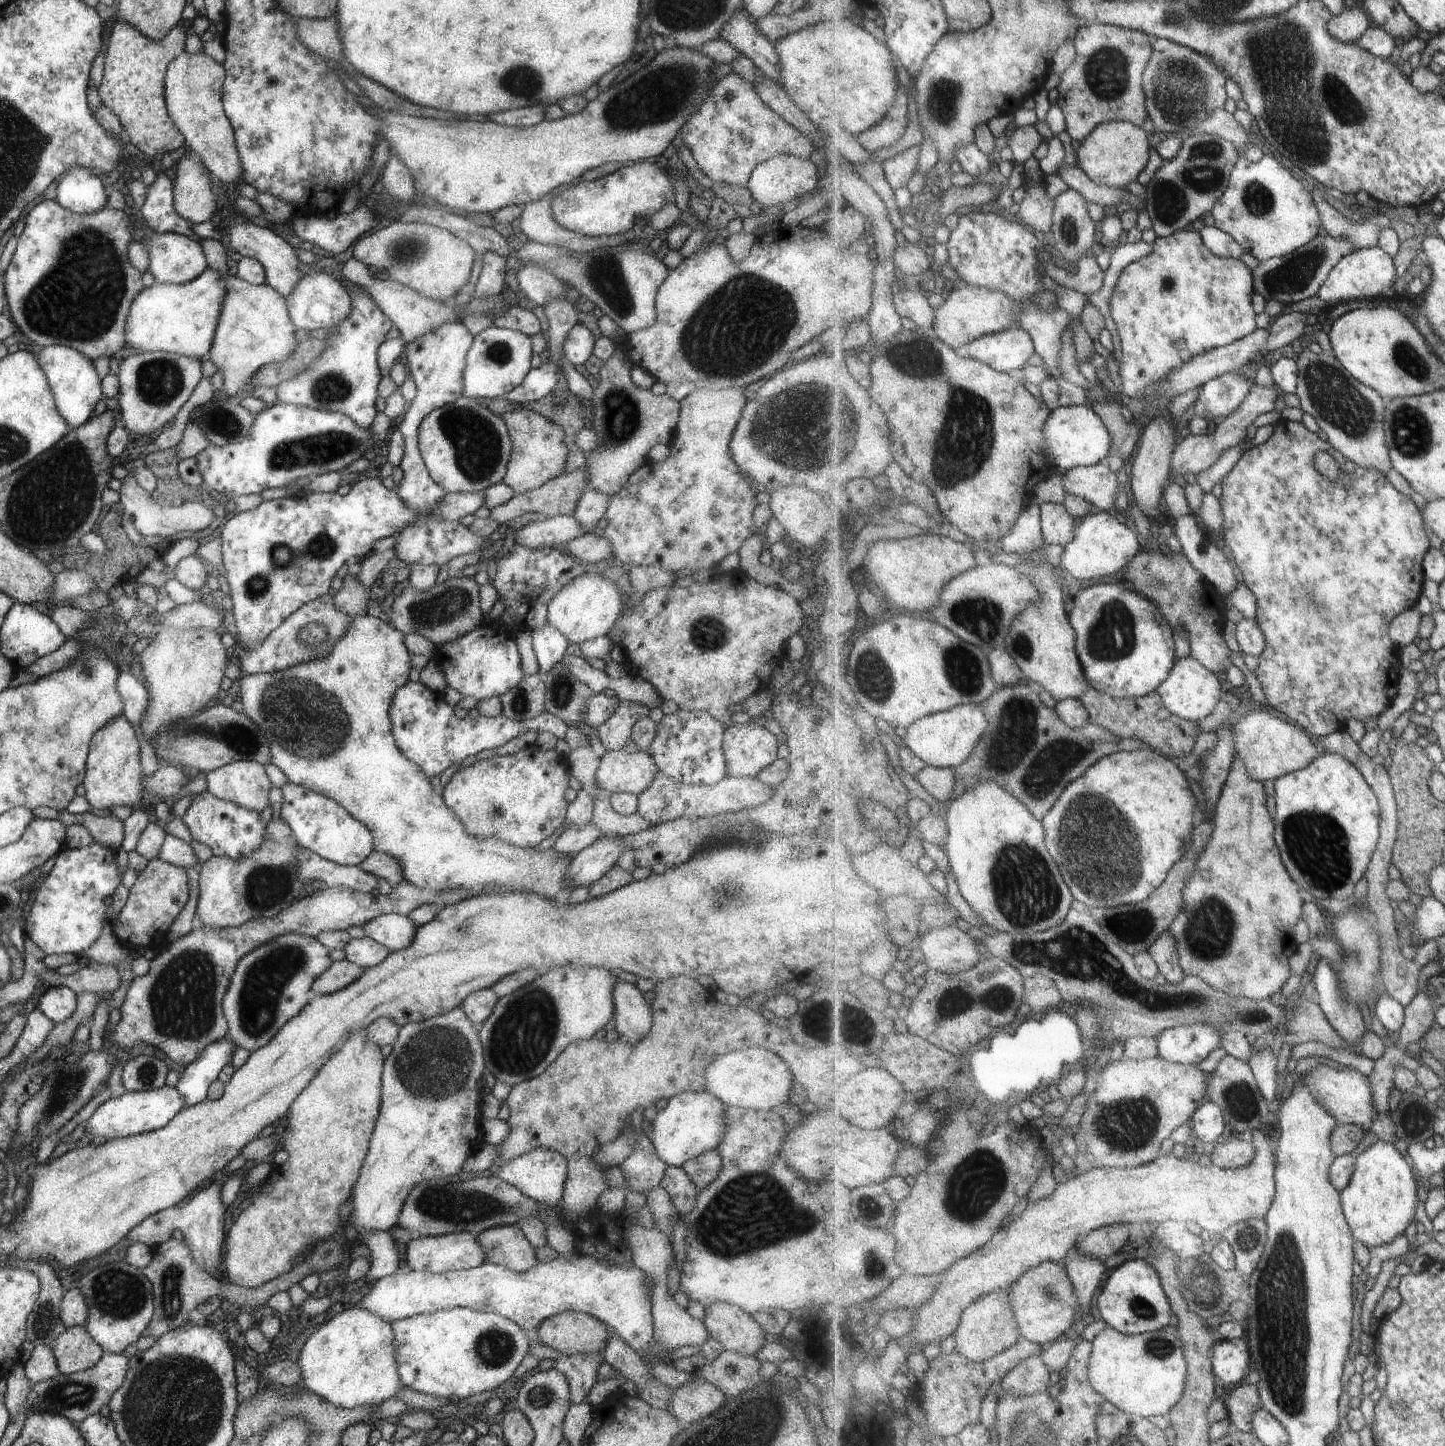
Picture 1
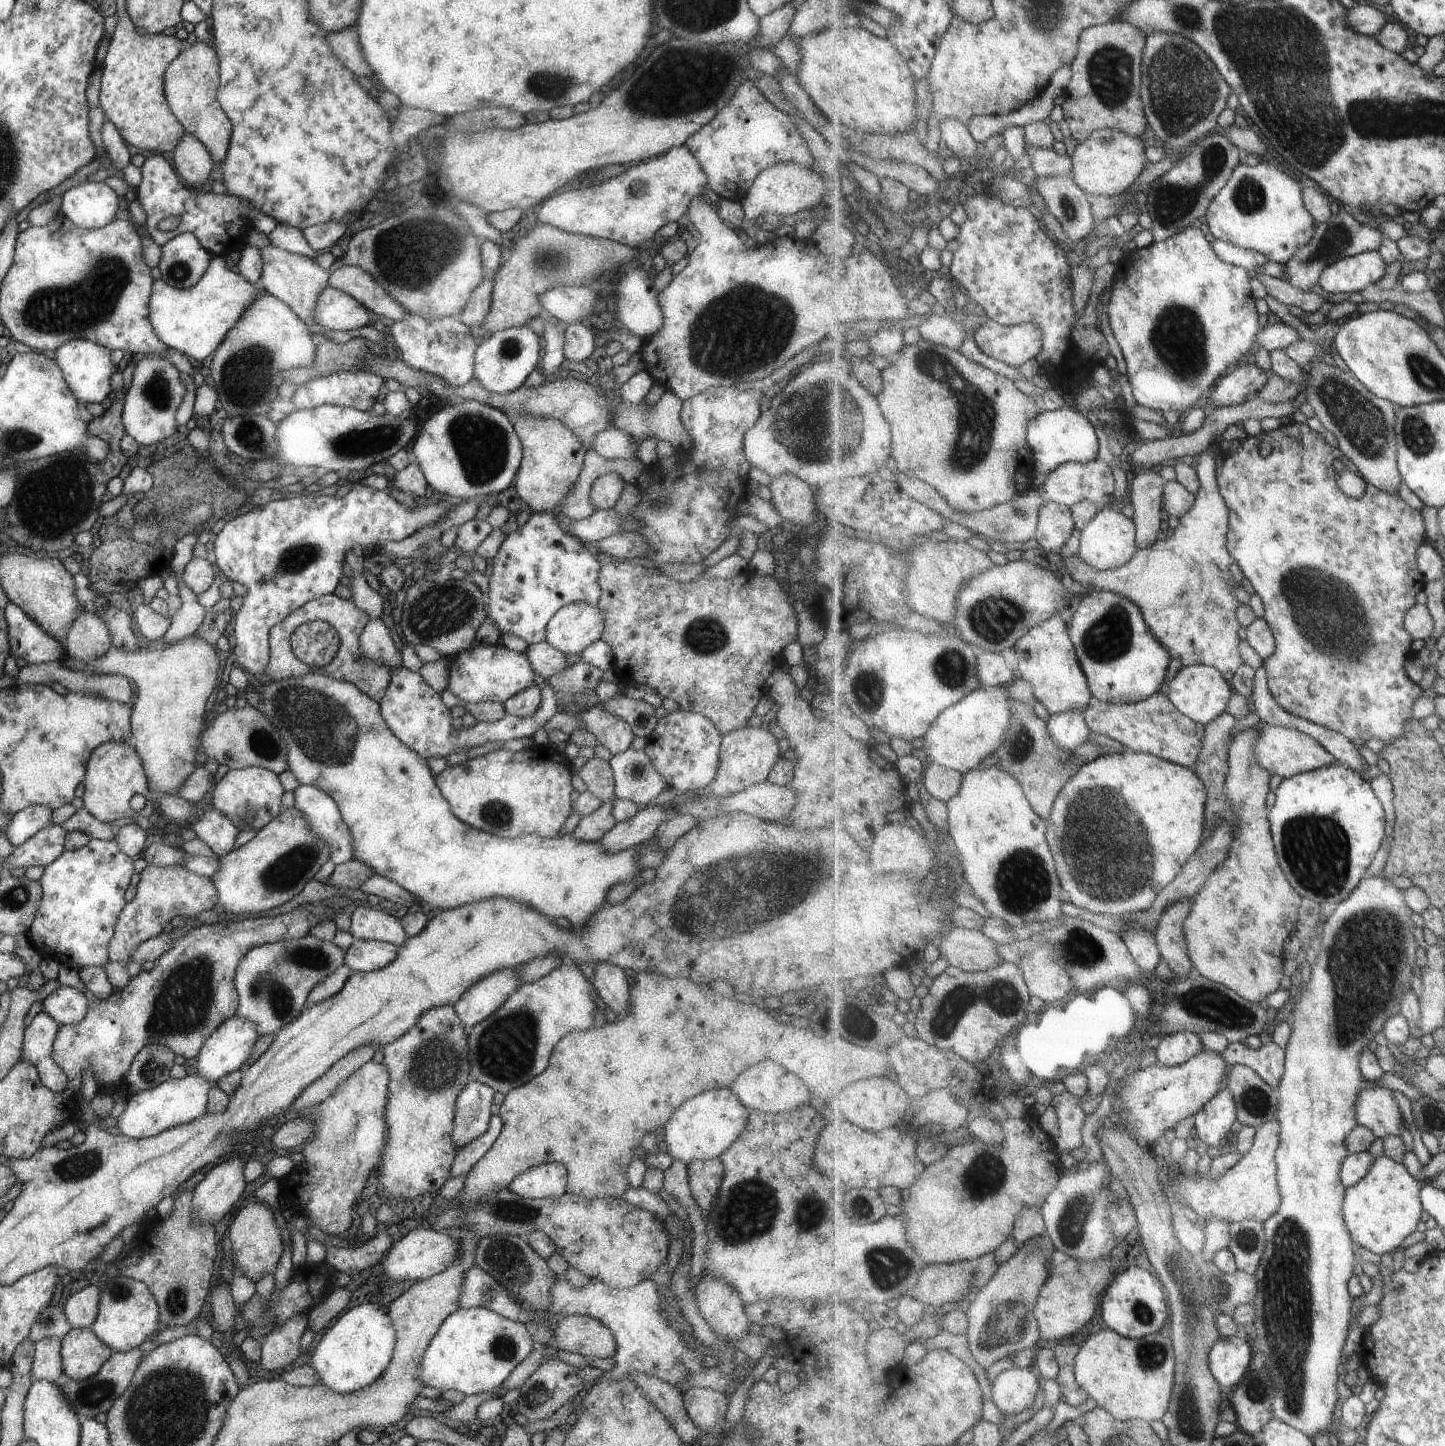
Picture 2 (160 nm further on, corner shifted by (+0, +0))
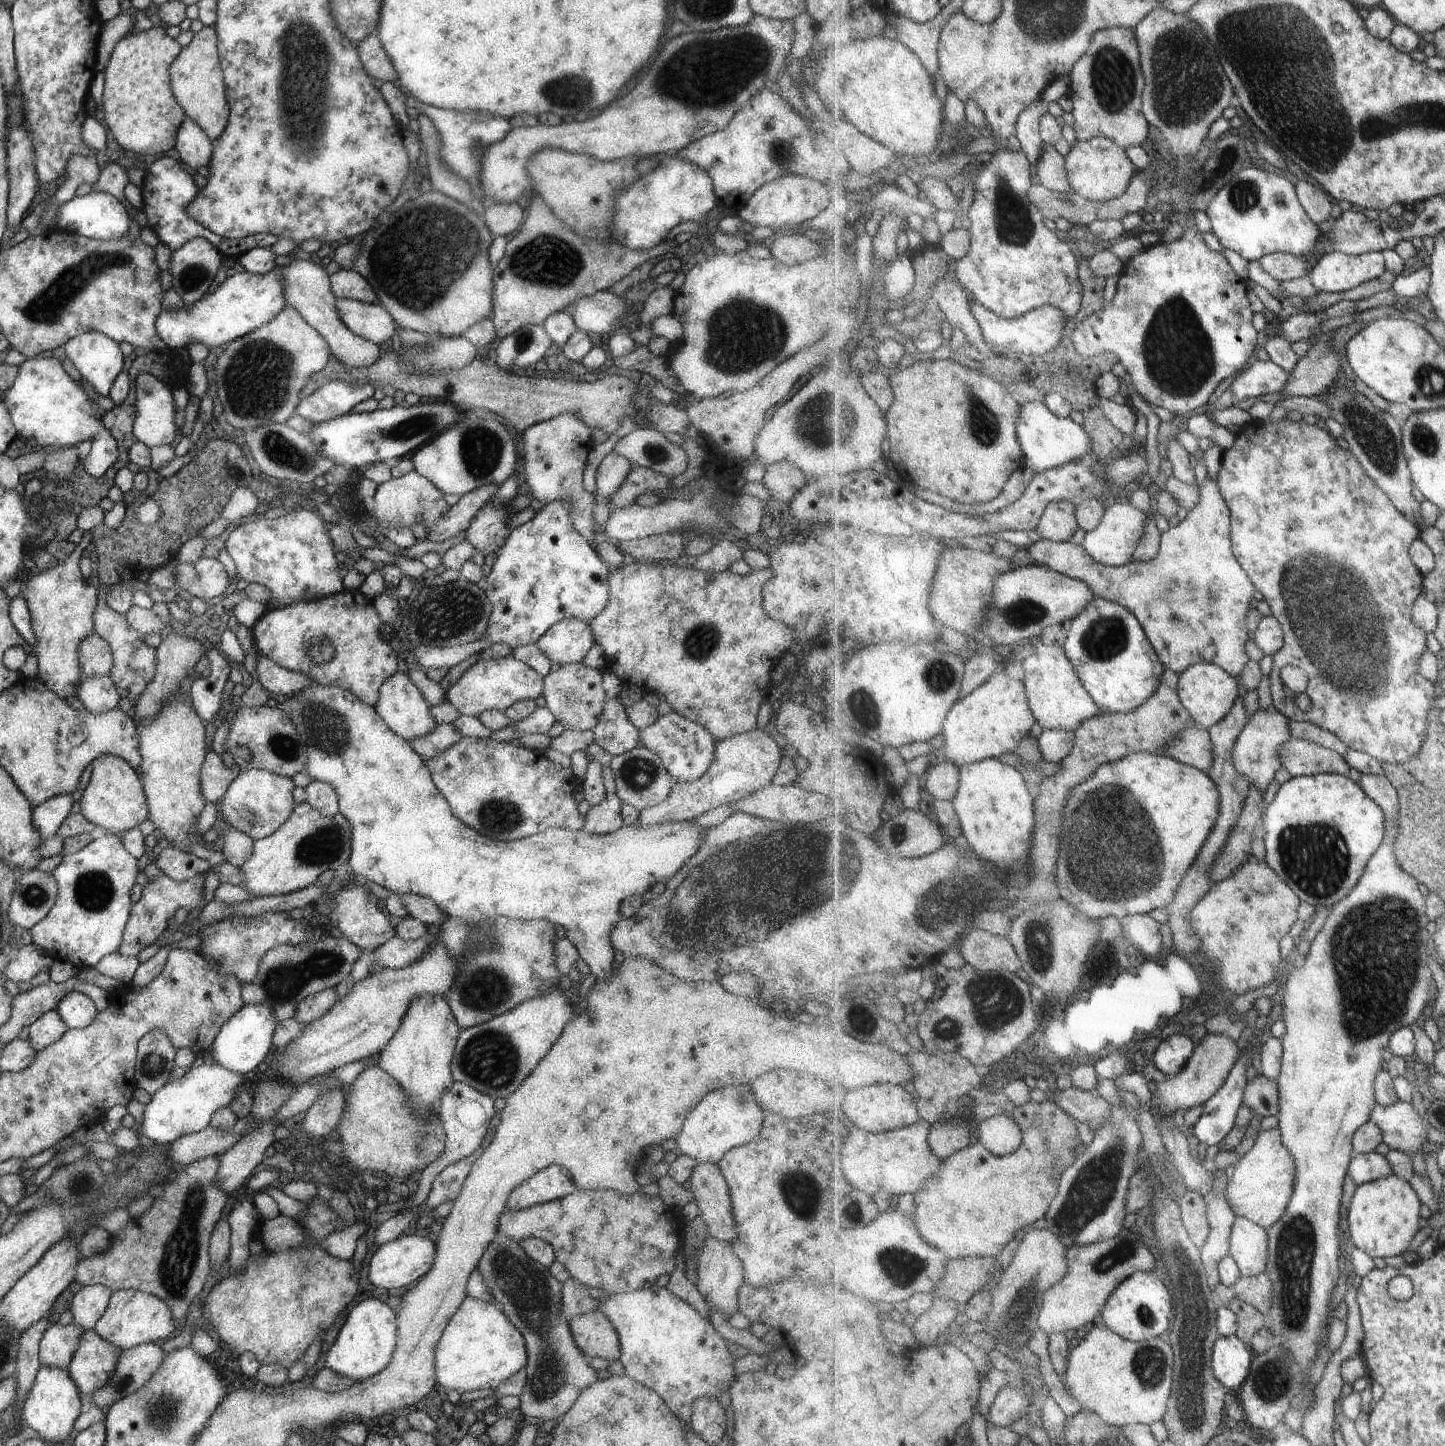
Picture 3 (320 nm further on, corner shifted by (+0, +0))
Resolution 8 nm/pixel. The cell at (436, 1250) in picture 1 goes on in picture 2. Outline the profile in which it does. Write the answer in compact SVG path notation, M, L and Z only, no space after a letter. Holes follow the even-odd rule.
M417 1226L397 1239L397 1242L392 1242L392 1246L388 1249L387 1257L381 1262L381 1270L388 1279L395 1283L408 1280L421 1281L437 1276L441 1270L447 1270L453 1264L453 1260L459 1254L459 1239L456 1239L454 1235Z

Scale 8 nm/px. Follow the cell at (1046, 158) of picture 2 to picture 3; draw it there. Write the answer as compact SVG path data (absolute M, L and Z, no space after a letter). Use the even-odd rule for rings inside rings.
M1041 97L1018 118L1016 137L1034 165L1039 160L1044 145L1040 133L1040 122L1047 112L1049 112L1049 102Z

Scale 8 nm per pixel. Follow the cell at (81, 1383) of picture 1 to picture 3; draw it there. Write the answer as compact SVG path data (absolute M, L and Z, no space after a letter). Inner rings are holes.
M154 1342L122 1349L108 1382L89 1395L93 1400L92 1405L99 1409L109 1408L115 1401L141 1388L158 1369L165 1355Z

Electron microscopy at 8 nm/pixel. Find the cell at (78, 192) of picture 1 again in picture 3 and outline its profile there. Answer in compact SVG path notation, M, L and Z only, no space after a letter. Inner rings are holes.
M92 190L64 202L56 212L54 226L51 226L51 229L53 228L73 231L88 239L114 241L126 234L127 228L129 228L129 215L114 196L109 193L96 193Z

